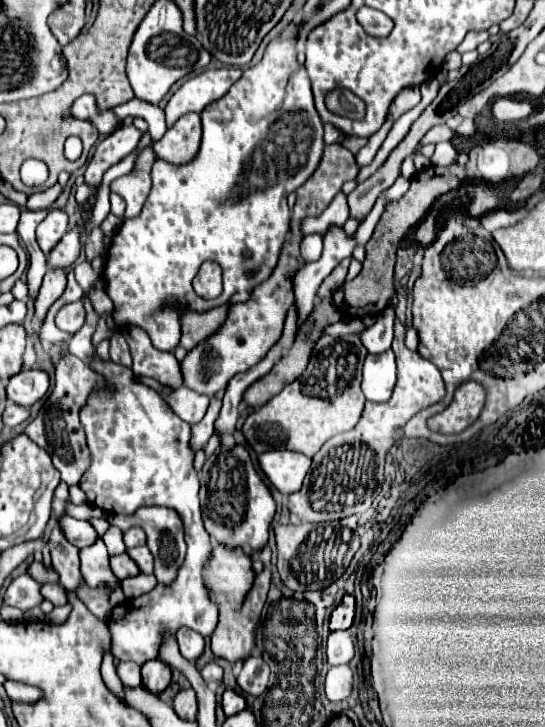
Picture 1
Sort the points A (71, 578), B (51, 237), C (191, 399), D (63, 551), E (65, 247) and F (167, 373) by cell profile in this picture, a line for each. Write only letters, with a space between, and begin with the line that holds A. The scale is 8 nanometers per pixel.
A D
B
C
E
F

